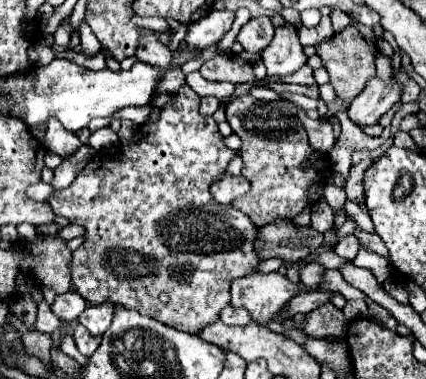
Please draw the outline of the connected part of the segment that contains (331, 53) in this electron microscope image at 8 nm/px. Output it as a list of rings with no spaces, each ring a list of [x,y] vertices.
[[[349,25],[343,31],[335,33],[329,41],[319,43],[317,55],[321,57],[323,67],[327,69],[329,77],[331,77],[331,85],[333,85],[337,97],[339,97],[337,103],[329,103],[327,105],[327,109],[329,109],[327,117],[331,117],[331,115],[335,115],[335,111],[345,109],[345,103],[349,103],[351,99],[355,99],[355,95],[359,95],[365,89],[367,81],[371,77],[375,77],[375,47],[369,45],[363,39],[363,35],[357,31],[355,25]]]

